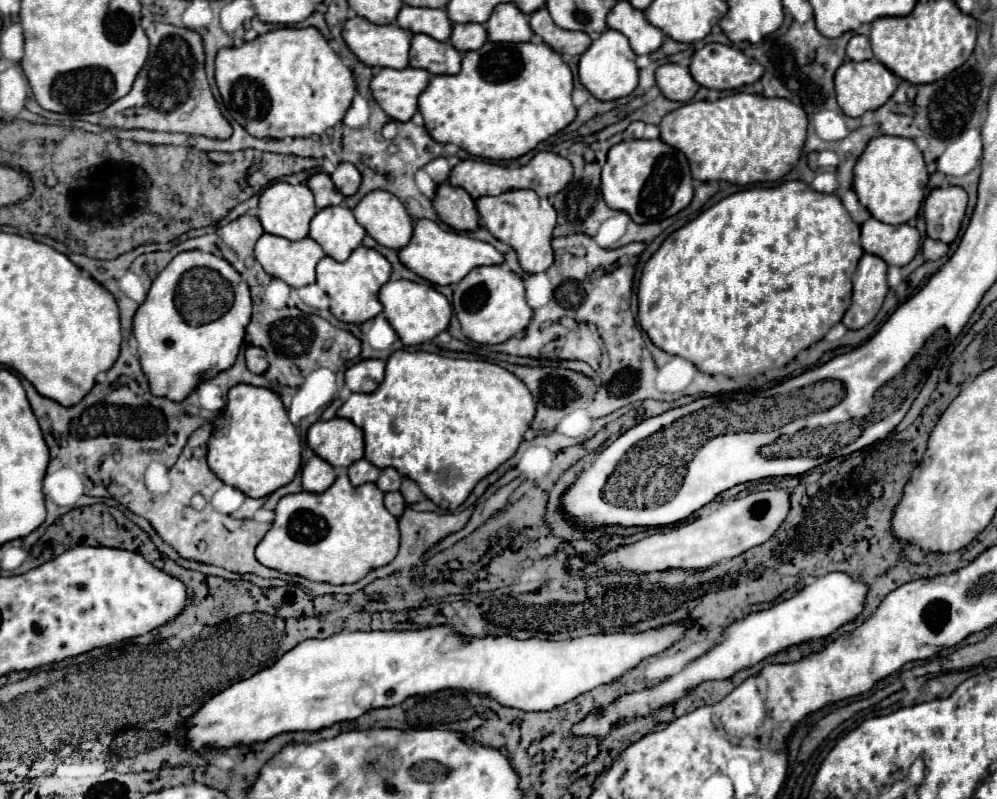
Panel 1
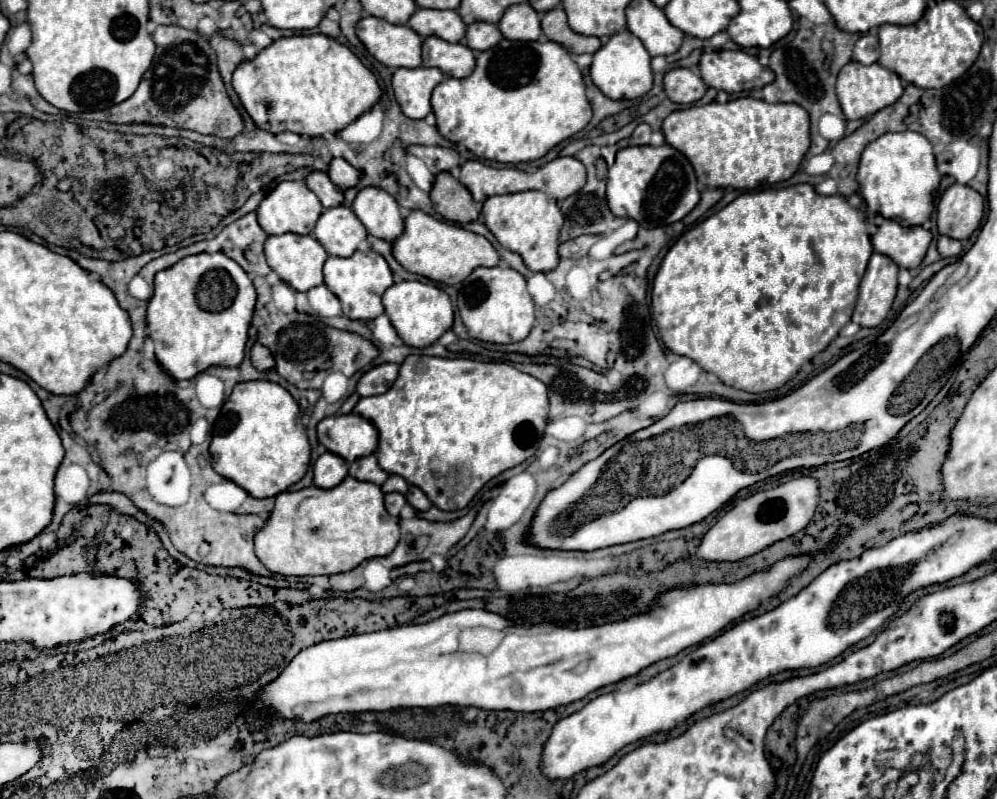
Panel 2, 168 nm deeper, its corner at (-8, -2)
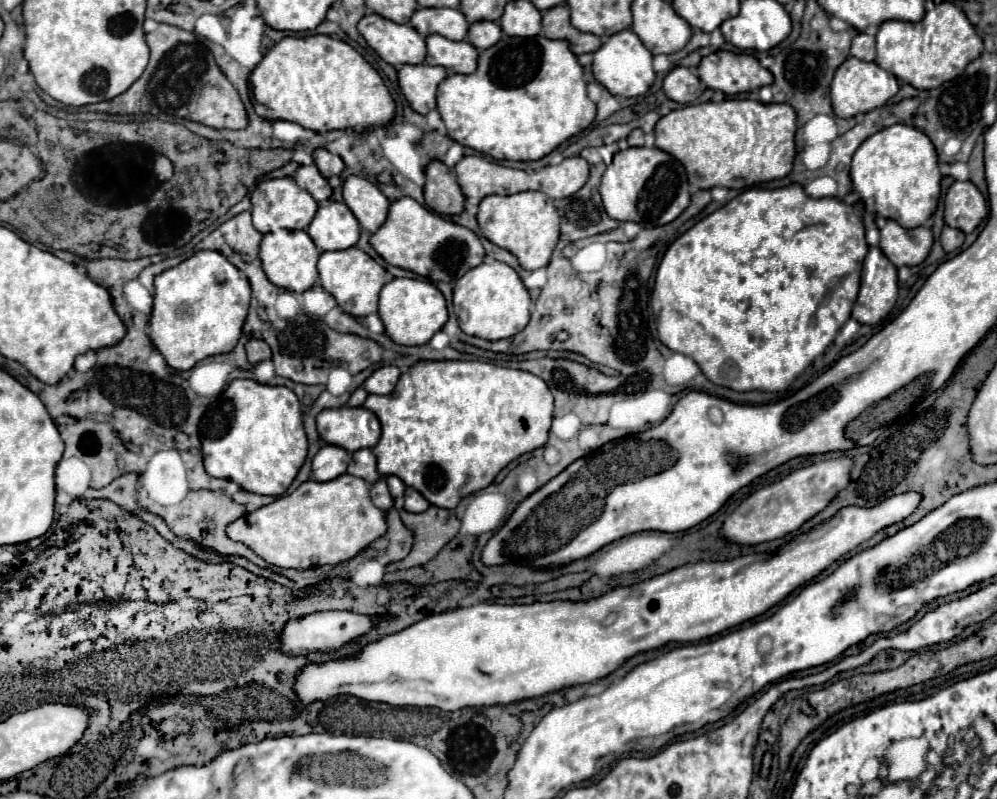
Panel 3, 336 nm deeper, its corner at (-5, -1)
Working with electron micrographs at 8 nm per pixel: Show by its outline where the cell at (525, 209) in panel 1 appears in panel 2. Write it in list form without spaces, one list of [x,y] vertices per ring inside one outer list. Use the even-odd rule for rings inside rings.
[[[521,191],[511,195],[493,195],[483,203],[483,217],[495,239],[509,251],[515,251],[531,271],[553,271],[559,263],[559,231],[563,213],[557,203],[541,191]]]

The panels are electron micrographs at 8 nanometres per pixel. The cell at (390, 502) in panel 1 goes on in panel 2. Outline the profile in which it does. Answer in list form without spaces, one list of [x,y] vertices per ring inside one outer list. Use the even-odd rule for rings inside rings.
[[[387,493],[385,495],[385,509],[391,513],[391,515],[399,515],[399,511],[403,509],[403,505],[405,505],[407,501],[405,501],[405,495],[401,495],[401,493]]]

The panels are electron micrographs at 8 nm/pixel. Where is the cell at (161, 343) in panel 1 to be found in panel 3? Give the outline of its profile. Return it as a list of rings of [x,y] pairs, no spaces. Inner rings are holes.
[[[196,252],[178,266],[158,274],[154,286],[156,294],[148,336],[170,368],[186,372],[208,356],[228,354],[236,348],[248,316],[252,292],[248,278],[220,252]]]

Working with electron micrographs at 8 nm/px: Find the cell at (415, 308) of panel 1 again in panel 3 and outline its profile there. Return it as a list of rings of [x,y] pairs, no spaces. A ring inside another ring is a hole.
[[[394,278],[388,282],[380,292],[380,306],[378,314],[384,322],[386,334],[396,342],[404,346],[420,346],[426,344],[448,320],[446,300],[442,292],[428,280],[418,278]]]

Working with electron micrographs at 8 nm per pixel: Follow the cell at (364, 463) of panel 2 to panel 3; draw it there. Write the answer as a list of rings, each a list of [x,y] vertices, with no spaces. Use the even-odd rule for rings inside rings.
[[[364,448],[352,454],[352,462],[348,464],[348,474],[358,476],[368,484],[376,484],[382,478],[376,470],[376,456],[372,454],[370,448]]]

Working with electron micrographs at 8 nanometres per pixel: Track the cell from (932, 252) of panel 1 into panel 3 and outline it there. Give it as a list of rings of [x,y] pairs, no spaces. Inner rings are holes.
[[[944,226],[942,236],[940,236],[940,244],[942,244],[942,248],[944,248],[946,252],[952,252],[952,250],[960,248],[962,242],[964,242],[964,234],[962,234],[960,230],[954,230],[954,228],[950,228],[950,226]]]

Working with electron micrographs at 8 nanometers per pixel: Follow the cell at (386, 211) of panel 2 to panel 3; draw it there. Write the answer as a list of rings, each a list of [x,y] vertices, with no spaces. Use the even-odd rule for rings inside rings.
[[[350,176],[344,182],[344,202],[360,226],[370,234],[374,234],[388,218],[390,200],[366,178]]]

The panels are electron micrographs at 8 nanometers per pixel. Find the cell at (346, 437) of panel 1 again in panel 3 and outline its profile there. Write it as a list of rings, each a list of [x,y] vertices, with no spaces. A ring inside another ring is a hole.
[[[330,408],[316,418],[318,434],[326,444],[340,446],[348,452],[374,448],[380,440],[380,422],[366,408]]]

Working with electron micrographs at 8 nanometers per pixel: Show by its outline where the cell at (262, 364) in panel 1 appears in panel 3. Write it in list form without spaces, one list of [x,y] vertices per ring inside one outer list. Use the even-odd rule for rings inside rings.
[[[250,338],[248,344],[246,344],[246,354],[248,354],[248,362],[250,364],[258,364],[258,362],[264,362],[264,360],[270,360],[270,346],[264,342],[264,340],[256,340],[256,338]]]

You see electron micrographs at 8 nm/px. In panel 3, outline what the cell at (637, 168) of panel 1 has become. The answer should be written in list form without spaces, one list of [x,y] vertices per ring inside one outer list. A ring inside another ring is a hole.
[[[628,148],[614,154],[600,184],[606,214],[614,220],[632,220],[644,228],[664,226],[676,220],[690,204],[690,190],[684,166],[660,148]]]

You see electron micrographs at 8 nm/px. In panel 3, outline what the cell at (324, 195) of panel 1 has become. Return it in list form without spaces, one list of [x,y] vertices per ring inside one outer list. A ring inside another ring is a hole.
[[[312,164],[312,166],[300,166],[294,174],[294,180],[300,188],[308,190],[316,202],[326,202],[332,196],[332,188],[328,184],[328,180],[320,174],[320,170]]]

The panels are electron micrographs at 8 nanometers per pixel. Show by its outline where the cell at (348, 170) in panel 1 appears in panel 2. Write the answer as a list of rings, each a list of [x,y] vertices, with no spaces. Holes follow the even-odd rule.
[[[333,157],[331,163],[329,163],[329,171],[327,171],[329,179],[341,187],[341,189],[349,189],[349,187],[355,187],[357,181],[359,181],[359,171],[355,167],[351,167],[345,159],[339,159],[339,157]]]

